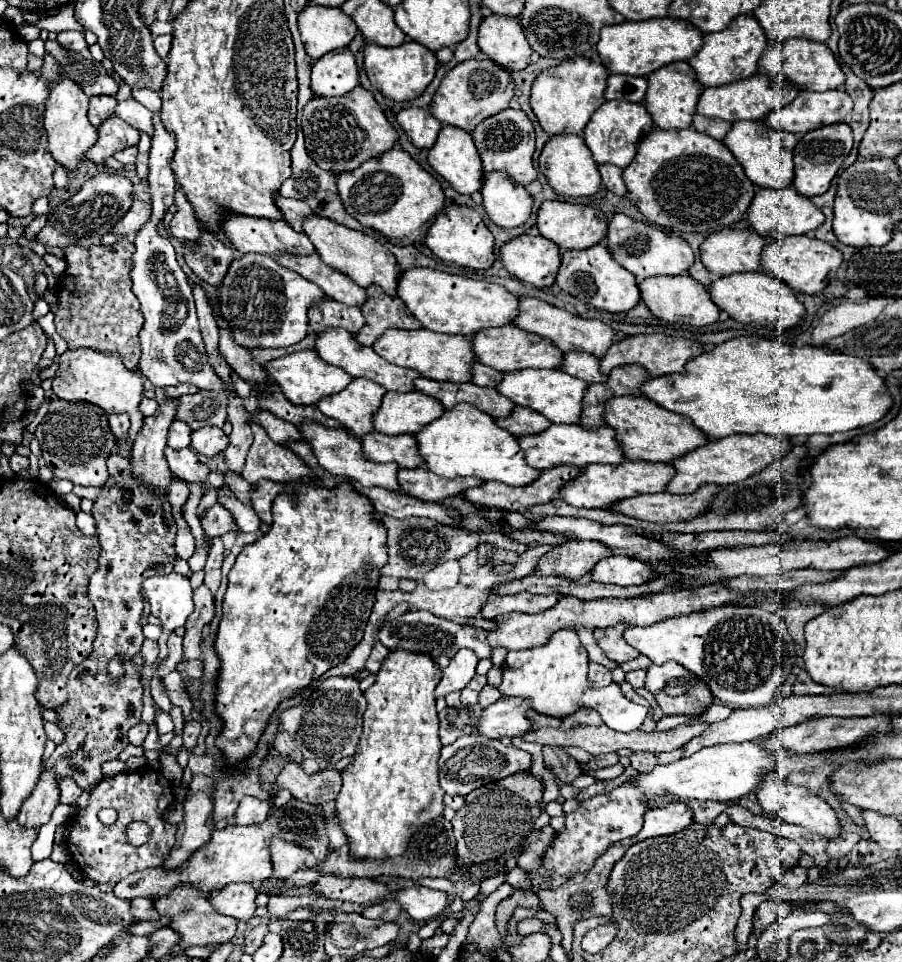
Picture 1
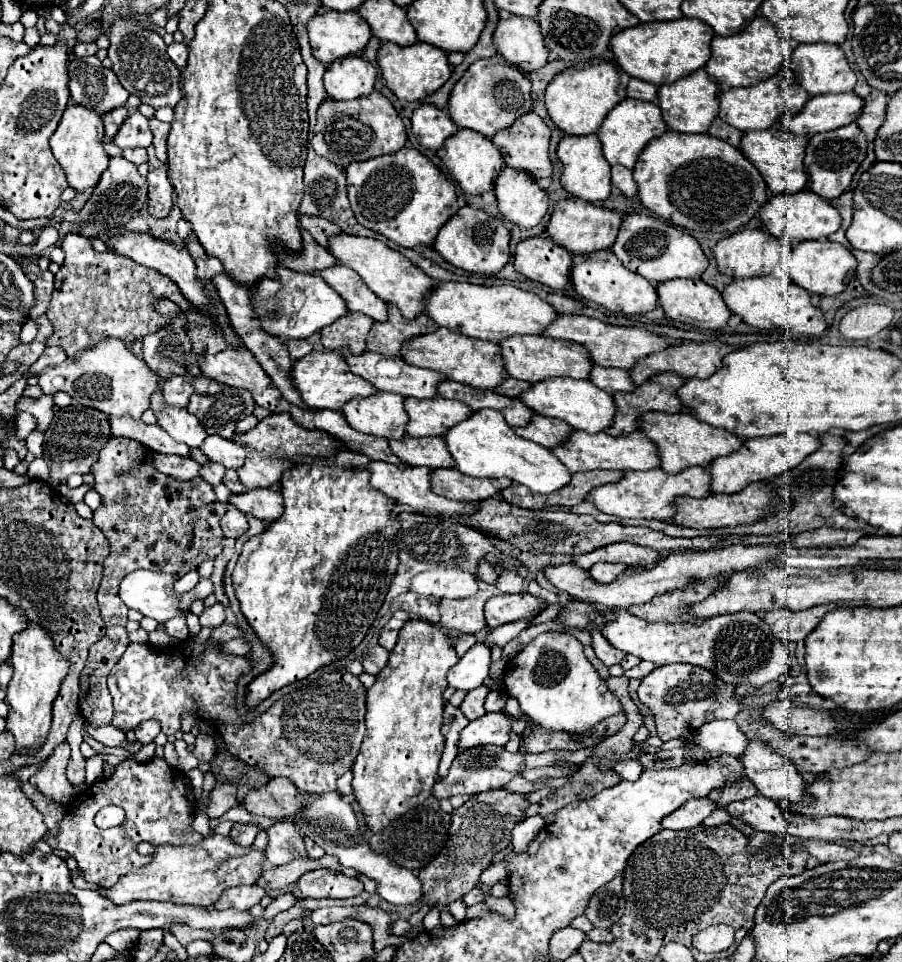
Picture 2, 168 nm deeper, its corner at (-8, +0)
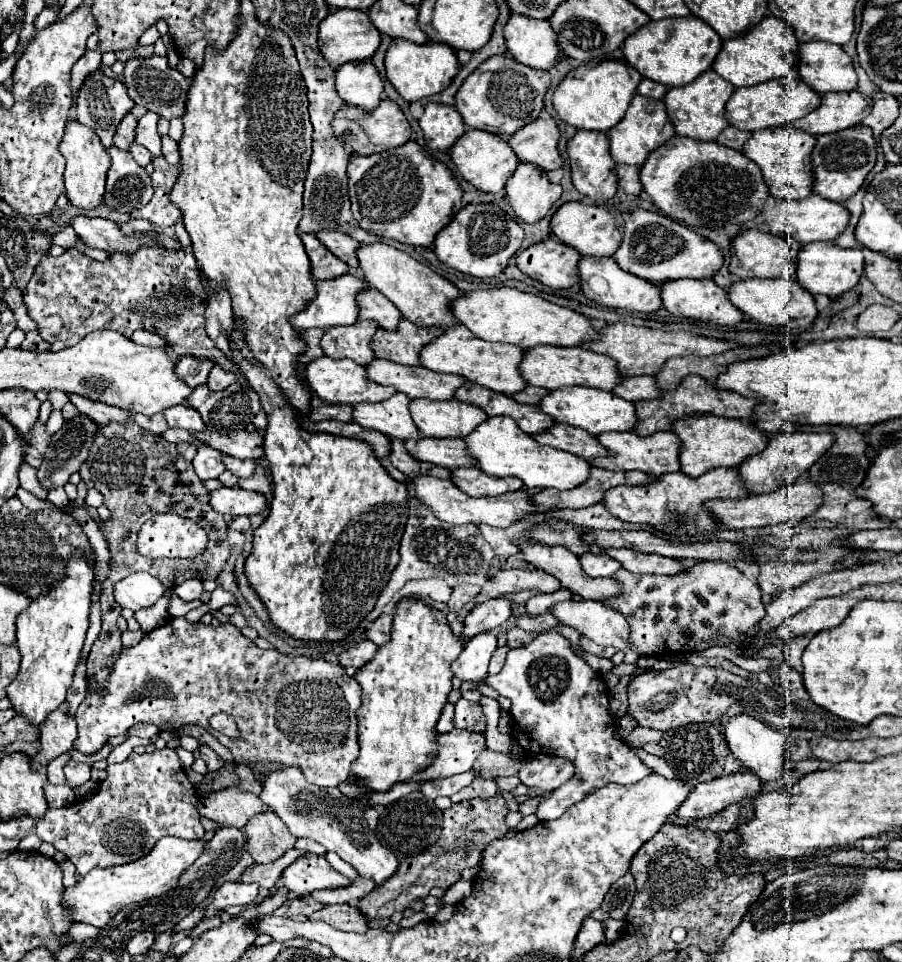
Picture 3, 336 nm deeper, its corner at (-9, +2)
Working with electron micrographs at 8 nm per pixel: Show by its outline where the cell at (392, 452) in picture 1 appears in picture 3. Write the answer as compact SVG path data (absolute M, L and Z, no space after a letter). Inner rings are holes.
M419 438L407 440L405 448L413 458L421 462L431 462L435 466L443 466L449 470L475 466L477 460L469 456L467 444L463 438Z

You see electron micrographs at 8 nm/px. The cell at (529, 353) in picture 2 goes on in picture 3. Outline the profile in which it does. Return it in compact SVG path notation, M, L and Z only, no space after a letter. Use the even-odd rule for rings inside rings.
M549 346L531 348L525 352L519 370L521 376L527 380L527 384L543 386L549 390L557 390L565 386L589 386L611 392L621 382L621 374L613 358L585 348L549 348Z

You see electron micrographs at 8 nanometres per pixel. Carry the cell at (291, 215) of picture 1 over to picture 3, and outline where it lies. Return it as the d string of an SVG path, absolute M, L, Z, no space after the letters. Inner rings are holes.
M325 230L319 232L317 238L339 258L343 260L349 268L359 268L359 260L357 260L357 248L361 244L357 244L357 240L353 240L351 236L339 232L339 230Z

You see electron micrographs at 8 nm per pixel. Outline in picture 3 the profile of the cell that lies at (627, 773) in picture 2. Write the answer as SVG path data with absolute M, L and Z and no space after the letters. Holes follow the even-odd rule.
M555 630L541 634L527 646L509 650L501 672L477 682L495 688L511 700L513 740L525 754L561 756L575 766L573 778L539 802L535 814L541 822L557 820L569 806L611 782L635 784L653 774L617 736L617 722L609 714L609 696L601 676L571 652L569 640Z

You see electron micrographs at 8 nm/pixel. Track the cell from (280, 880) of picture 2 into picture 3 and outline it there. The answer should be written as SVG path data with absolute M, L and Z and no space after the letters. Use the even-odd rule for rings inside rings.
M289 850L285 856L277 858L275 862L269 862L269 864L251 864L243 874L241 874L241 882L245 884L259 884L263 888L269 888L269 890L275 890L279 886L279 880L281 880L281 872L283 868L287 868L289 864L293 864L293 860L297 860L303 852L301 850Z

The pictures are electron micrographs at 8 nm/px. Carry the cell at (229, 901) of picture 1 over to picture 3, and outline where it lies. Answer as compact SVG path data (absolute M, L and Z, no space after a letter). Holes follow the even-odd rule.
M225 882L213 894L215 910L223 910L225 906L247 906L257 898L257 884L243 884L243 882Z

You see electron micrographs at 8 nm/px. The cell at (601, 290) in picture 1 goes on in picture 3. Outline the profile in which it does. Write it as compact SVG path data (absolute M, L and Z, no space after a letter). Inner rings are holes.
M583 256L579 260L579 274L581 274L583 294L599 306L621 308L627 312L643 312L643 314L657 312L659 308L663 308L661 288L655 286L653 282L641 280L639 276L633 276L633 274L621 270L613 258L587 258L587 256Z

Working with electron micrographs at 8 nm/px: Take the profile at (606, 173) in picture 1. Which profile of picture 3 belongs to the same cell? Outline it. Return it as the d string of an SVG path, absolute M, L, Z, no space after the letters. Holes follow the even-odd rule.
M617 164L617 176L619 176L619 186L627 194L641 194L643 186L639 182L639 166L627 166L627 164Z

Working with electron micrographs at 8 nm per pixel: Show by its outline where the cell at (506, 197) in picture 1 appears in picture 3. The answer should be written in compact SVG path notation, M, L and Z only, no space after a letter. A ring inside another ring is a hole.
M519 164L505 190L511 208L523 222L541 220L561 196L561 186L549 182L537 164Z

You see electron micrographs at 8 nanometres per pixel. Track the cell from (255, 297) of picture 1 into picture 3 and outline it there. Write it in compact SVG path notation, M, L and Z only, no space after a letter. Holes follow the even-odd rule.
M353 274L317 282L315 300L303 312L291 318L293 326L299 330L309 330L355 324L359 316L357 294L363 290L363 284L365 280Z

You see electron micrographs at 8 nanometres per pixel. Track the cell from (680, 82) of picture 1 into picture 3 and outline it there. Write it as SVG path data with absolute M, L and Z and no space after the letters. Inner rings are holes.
M713 70L703 72L691 84L685 84L679 88L669 88L669 92L665 96L665 106L667 106L669 118L675 126L675 132L679 136L689 136L689 138L705 140L705 142L715 140L727 128L723 108L733 92L735 92L735 86L729 84L727 80L723 80L721 76L717 76L717 72L713 72Z

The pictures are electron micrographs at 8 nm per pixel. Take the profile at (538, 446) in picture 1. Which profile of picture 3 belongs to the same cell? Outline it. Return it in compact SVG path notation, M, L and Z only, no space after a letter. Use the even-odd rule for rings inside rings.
M611 432L597 436L613 456L601 458L601 460L589 460L591 466L601 466L609 470L641 470L651 476L663 476L679 470L679 452L681 452L681 440L677 440L675 432L657 432L651 436L637 436L633 432Z

